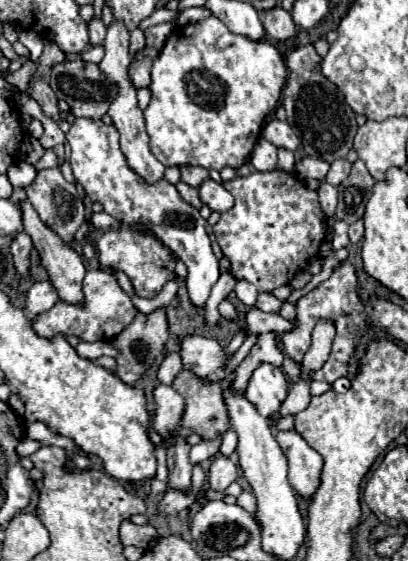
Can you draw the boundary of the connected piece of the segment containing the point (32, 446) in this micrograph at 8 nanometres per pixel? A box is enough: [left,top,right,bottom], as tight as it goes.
[16,439,42,457]

